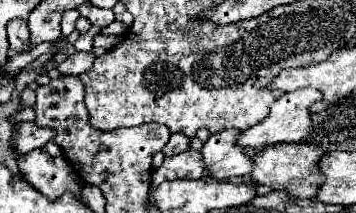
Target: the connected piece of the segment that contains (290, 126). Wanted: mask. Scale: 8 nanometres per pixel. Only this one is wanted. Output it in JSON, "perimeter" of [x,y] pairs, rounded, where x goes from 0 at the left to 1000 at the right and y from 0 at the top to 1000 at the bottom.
{"perimeter":[[[837,418],[837,427],[815,427],[798,437],[792,455],[781,455],[753,531],[753,549],[742,568],[730,568],[725,587],[708,587],[702,606],[680,615],[669,643],[674,690],[753,690],[753,681],[775,681],[775,671],[831,671],[831,662],[854,662],[871,624],[871,493],[882,474],[899,474],[904,437],[888,437],[882,418]]]}

